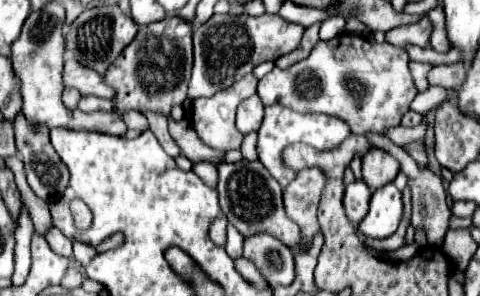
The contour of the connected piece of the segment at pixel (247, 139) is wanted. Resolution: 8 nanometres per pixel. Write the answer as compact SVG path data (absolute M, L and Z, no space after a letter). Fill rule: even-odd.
M252 132L252 134L244 136L242 154L244 154L246 160L256 160L256 138L258 138L258 132Z

